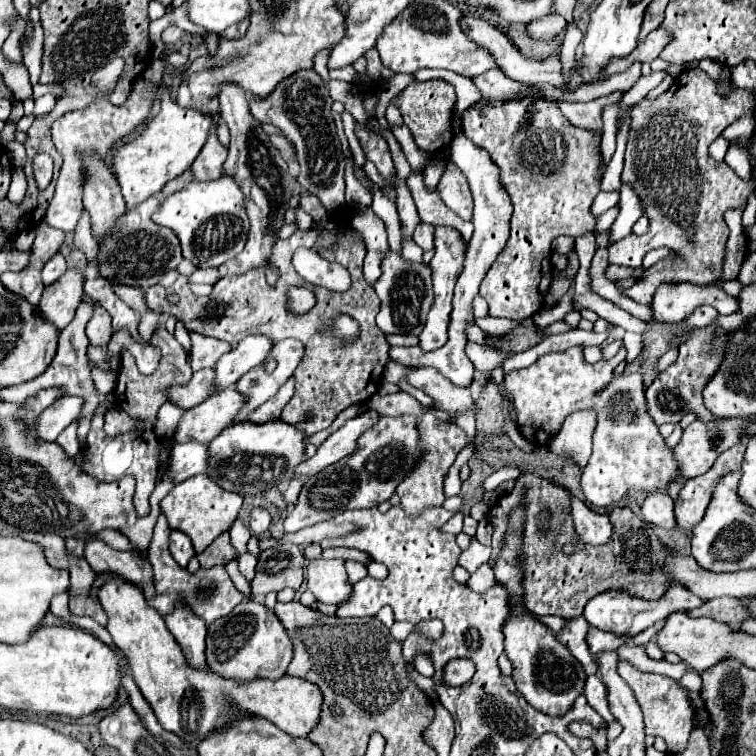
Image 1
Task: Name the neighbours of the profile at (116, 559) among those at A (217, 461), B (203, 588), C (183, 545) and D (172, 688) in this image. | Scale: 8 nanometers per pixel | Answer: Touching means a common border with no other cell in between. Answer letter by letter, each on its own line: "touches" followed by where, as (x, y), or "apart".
A: apart
B: touches (152, 576)
C: apart
D: touches (131, 581)

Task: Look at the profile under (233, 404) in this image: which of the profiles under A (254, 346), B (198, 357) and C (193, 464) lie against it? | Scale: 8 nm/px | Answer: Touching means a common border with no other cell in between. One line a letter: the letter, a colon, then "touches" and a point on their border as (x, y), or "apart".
A: touches (226, 387)
B: apart
C: touches (190, 441)

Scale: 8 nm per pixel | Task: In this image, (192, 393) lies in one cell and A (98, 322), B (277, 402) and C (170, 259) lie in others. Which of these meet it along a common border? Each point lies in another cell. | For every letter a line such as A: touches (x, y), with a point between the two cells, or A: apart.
A: apart
B: apart
C: apart

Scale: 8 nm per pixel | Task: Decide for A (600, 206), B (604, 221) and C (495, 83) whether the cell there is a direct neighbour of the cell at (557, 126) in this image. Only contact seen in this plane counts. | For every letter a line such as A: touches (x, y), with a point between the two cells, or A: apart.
A: touches (592, 204)
B: touches (595, 224)
C: touches (501, 99)

